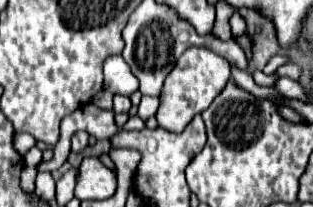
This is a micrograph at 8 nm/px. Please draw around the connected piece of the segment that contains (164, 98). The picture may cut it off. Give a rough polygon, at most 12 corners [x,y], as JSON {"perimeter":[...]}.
{"perimeter":[[190,47],[164,79],[156,119],[182,131],[230,79],[230,63]]}

